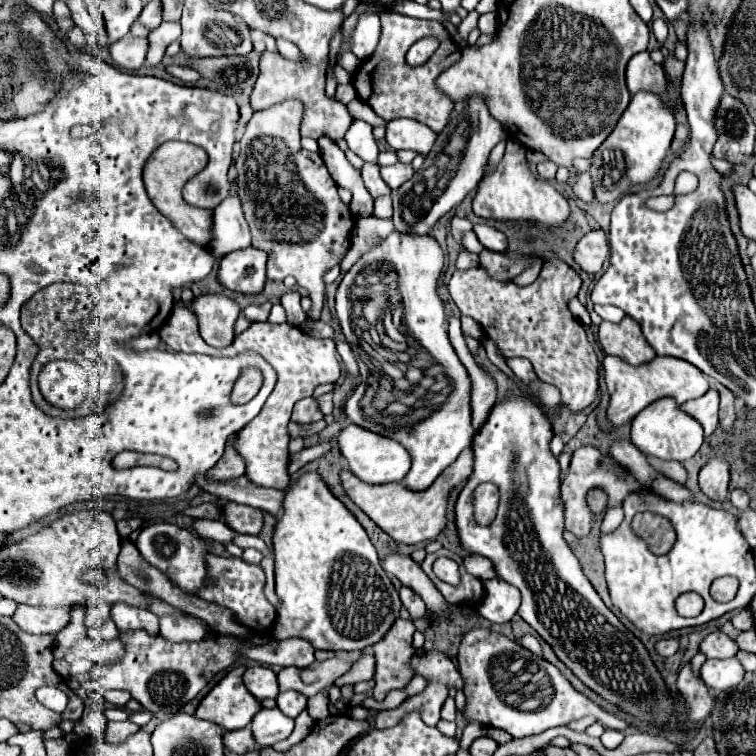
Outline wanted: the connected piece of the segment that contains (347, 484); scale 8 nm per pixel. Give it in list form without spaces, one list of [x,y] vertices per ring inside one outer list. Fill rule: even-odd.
[[[466,448],[460,452],[456,462],[452,462],[452,466],[448,466],[448,470],[444,470],[444,474],[440,474],[440,478],[436,478],[436,482],[424,492],[414,492],[406,488],[402,482],[366,484],[360,478],[356,478],[350,470],[342,470],[340,478],[350,500],[362,512],[366,512],[390,538],[404,544],[418,544],[434,540],[446,528],[446,508],[450,492],[458,484],[464,484],[470,474],[472,474],[472,454],[470,448]]]

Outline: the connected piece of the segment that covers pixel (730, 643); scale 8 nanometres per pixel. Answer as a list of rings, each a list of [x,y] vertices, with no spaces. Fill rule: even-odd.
[[[718,630],[702,640],[700,652],[704,652],[708,658],[732,658],[738,652],[738,644]]]

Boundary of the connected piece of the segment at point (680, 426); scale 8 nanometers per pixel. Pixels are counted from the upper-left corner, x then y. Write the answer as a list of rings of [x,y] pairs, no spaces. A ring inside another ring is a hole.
[[[660,398],[656,402],[652,402],[650,406],[646,406],[632,420],[630,440],[642,454],[656,456],[660,460],[684,462],[698,452],[698,448],[702,446],[702,440],[704,440],[704,432],[702,432],[700,422],[696,422],[696,418],[690,418],[688,414],[684,414],[674,398]]]

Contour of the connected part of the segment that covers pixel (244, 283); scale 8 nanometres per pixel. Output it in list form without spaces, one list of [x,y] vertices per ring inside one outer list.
[[[254,246],[234,250],[222,258],[218,280],[228,290],[258,294],[266,282],[266,260],[268,254]]]

